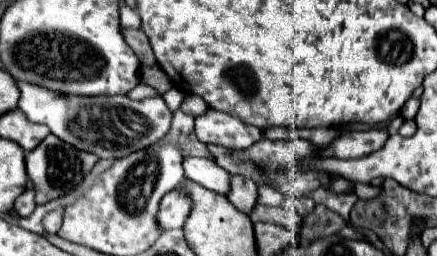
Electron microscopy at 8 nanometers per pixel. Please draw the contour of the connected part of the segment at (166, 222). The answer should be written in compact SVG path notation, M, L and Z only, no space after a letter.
M172 190L168 192L158 208L158 228L170 230L170 228L182 228L184 220L190 212L190 198L184 194L184 190Z

